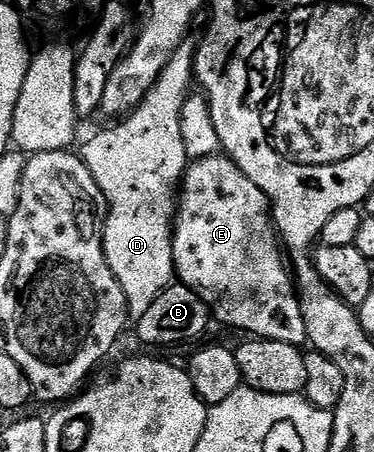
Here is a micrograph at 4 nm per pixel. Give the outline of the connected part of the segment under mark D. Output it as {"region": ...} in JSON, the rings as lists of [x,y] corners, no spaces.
{"region":[[[195,43],[180,44],[142,103],[123,117],[117,128],[90,137],[82,151],[83,162],[104,195],[106,262],[126,294],[132,314],[150,310],[150,302],[174,283],[172,230],[178,189],[190,163],[182,142],[182,106],[190,95],[188,87],[194,84],[196,50]]]}

